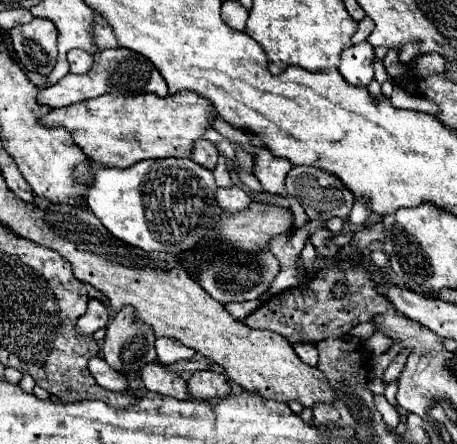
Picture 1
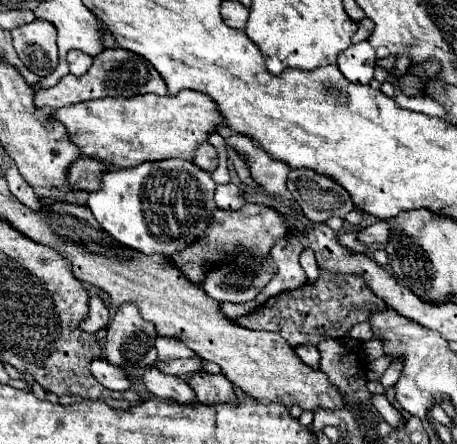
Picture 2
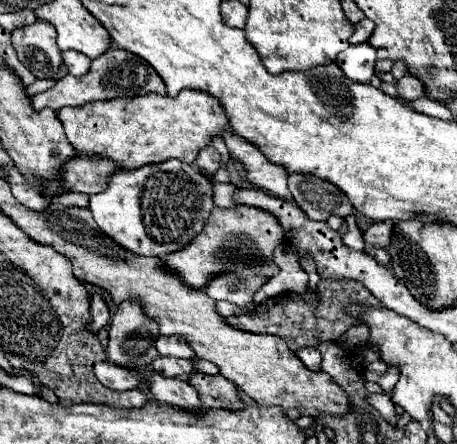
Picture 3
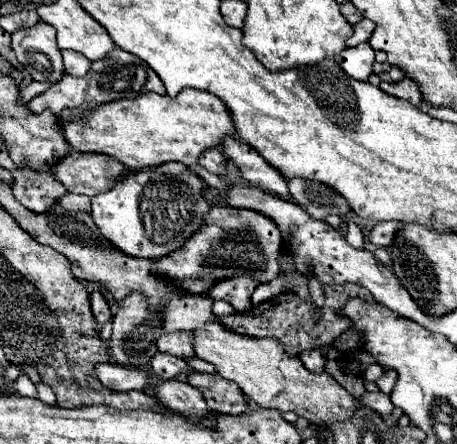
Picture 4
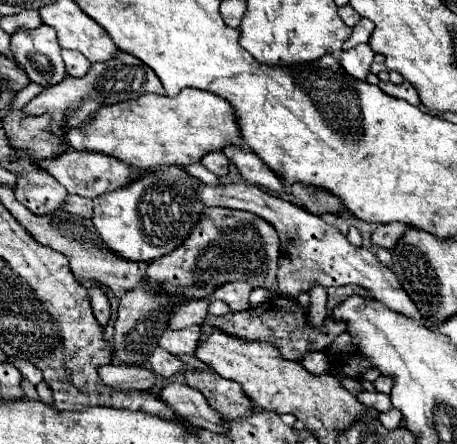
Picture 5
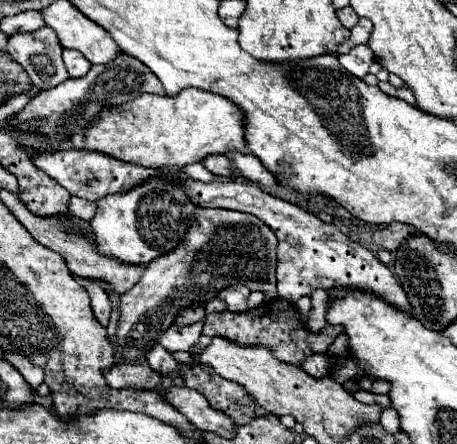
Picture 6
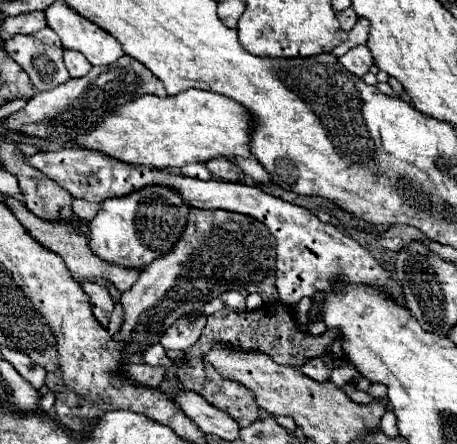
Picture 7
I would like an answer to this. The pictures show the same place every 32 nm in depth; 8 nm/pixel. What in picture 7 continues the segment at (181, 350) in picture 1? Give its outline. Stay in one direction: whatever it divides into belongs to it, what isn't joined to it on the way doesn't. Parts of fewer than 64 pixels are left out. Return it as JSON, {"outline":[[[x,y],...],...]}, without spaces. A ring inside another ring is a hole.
{"outline":[[[200,316],[200,320],[176,320],[168,332],[162,336],[162,346],[166,350],[188,350],[202,334],[202,328],[206,324],[206,316]]]}

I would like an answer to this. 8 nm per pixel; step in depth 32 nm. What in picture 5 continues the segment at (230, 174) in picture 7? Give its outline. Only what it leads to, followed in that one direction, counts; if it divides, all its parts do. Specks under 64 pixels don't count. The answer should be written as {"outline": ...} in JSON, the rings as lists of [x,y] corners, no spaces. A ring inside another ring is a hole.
{"outline":[[[208,152],[204,160],[200,160],[204,168],[214,172],[216,176],[226,176],[228,174],[228,158],[222,152]]]}

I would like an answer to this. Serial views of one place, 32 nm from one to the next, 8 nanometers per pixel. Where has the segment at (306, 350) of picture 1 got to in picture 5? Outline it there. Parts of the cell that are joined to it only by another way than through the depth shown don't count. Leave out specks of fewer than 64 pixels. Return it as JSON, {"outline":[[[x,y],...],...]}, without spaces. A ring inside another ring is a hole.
{"outline":[[[308,352],[304,358],[302,358],[302,366],[312,372],[312,374],[324,374],[324,372],[330,372],[330,360],[328,360],[328,354],[326,352]]]}

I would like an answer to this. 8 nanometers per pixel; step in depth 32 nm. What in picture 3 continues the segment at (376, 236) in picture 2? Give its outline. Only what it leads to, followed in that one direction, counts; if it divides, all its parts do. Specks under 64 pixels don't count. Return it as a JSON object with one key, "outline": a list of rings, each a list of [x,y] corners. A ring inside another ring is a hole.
{"outline":[[[374,222],[362,232],[362,238],[364,238],[366,244],[386,248],[390,244],[390,234],[392,234],[392,224],[390,222]]]}

